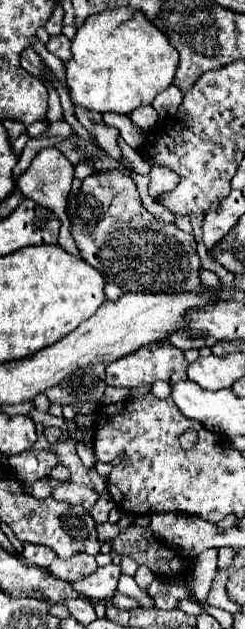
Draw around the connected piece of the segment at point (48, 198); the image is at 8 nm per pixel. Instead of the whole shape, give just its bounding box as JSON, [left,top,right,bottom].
[18,147,80,255]

